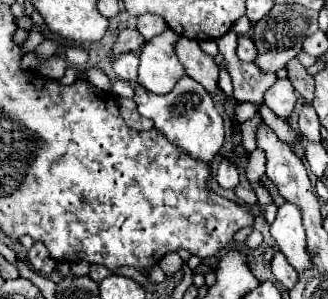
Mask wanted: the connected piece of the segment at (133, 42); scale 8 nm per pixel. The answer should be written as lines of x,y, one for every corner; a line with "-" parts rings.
127,28
119,34
119,38
115,42
115,48
113,48
113,54
111,54
111,60
117,58
123,52
137,52
141,46
143,46
143,36
137,30

